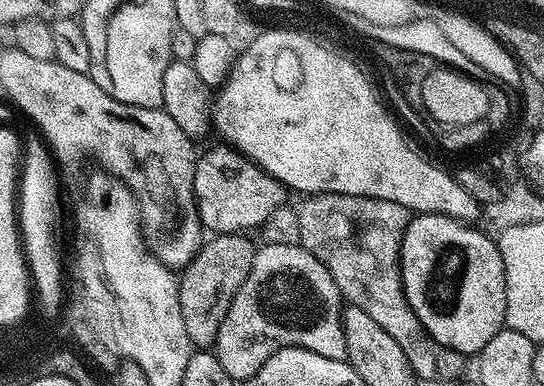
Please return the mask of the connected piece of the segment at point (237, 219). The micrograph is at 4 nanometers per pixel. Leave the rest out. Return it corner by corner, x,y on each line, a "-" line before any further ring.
219,146
210,148
205,155
203,152
194,169
194,197
201,228
217,235
251,232
251,227
262,226
283,205
286,188
240,152

